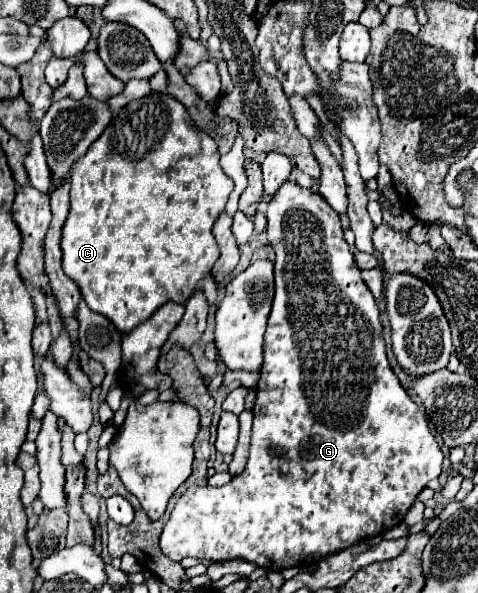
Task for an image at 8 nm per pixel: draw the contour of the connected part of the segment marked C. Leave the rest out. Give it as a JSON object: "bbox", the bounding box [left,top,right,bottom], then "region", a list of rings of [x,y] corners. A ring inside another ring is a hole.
{"bbox":[60,93,232,333],"region":[[[164,93],[136,99],[114,115],[100,139],[72,167],[70,211],[60,239],[62,269],[76,281],[92,311],[112,321],[118,331],[128,333],[168,301],[186,305],[198,281],[210,273],[220,257],[212,225],[224,211],[232,189],[232,179],[220,167],[218,145],[194,127],[180,101]]]}

